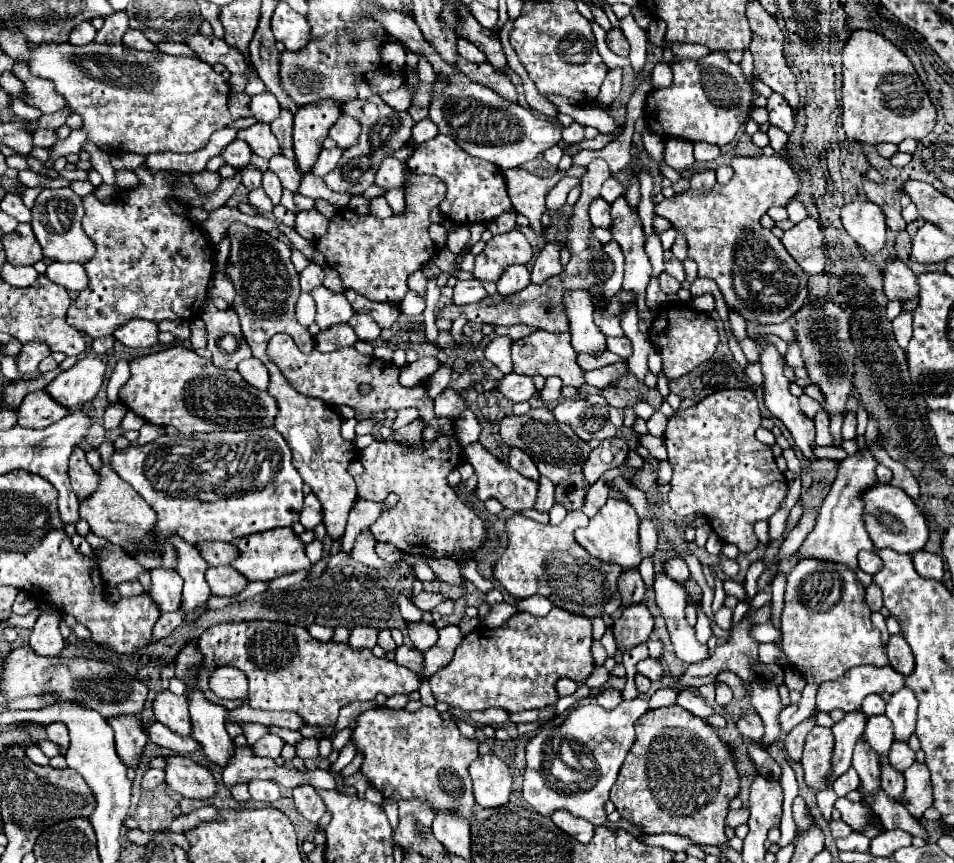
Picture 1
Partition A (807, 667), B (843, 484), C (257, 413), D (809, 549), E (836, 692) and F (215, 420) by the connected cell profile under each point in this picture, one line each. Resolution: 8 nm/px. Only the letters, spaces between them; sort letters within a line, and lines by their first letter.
A
B D
C F
E

